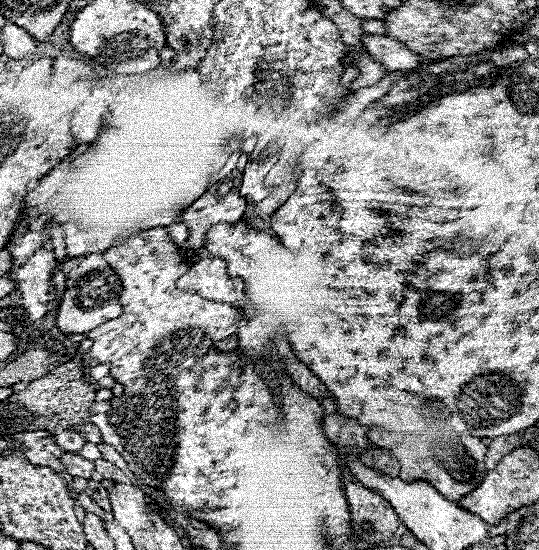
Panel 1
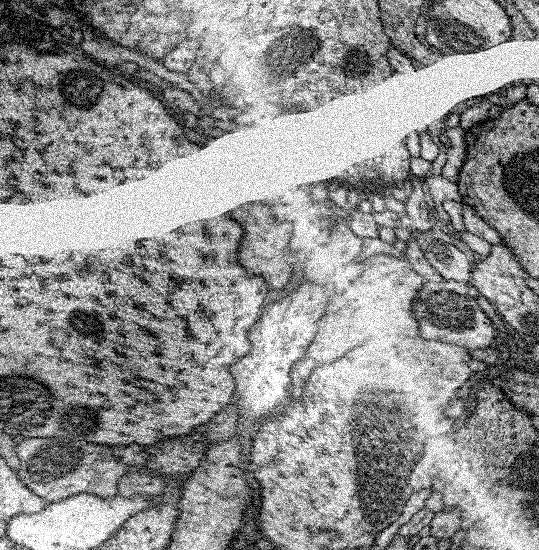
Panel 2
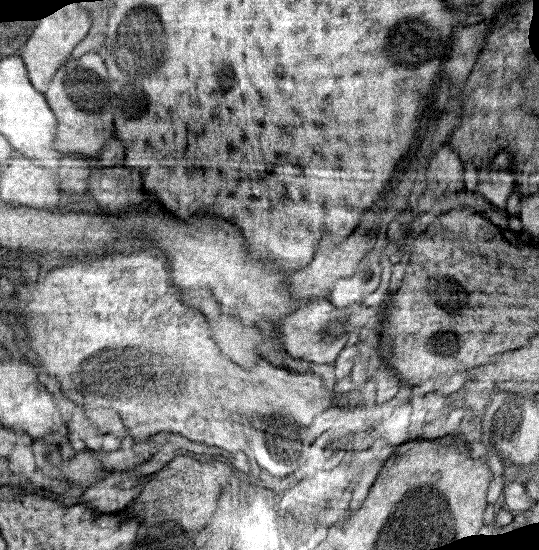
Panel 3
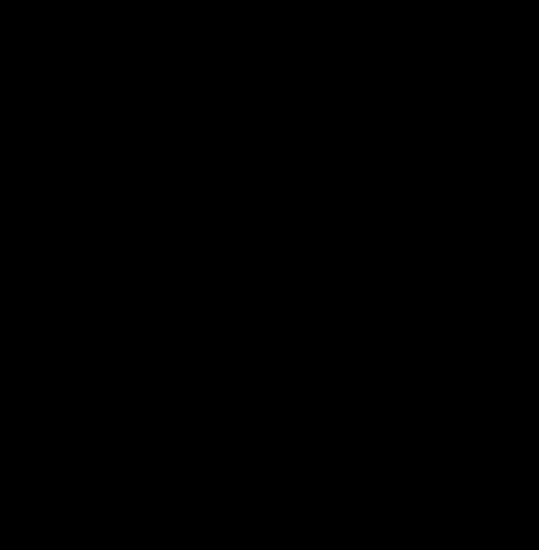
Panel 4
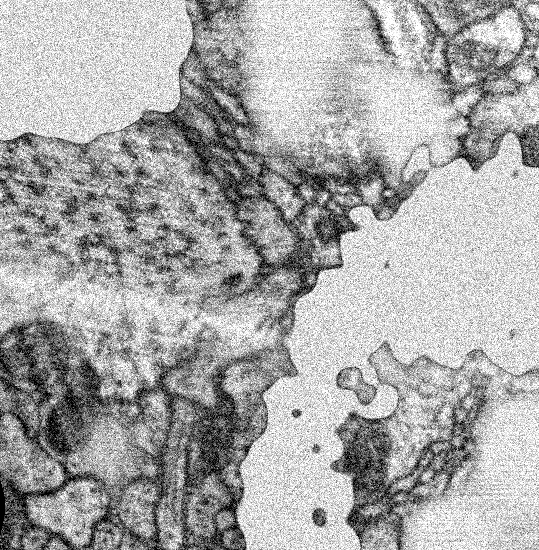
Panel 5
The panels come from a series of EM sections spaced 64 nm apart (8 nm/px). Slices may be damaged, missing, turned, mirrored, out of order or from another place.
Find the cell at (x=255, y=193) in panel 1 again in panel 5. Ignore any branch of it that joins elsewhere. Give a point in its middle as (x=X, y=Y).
(x=286, y=197)

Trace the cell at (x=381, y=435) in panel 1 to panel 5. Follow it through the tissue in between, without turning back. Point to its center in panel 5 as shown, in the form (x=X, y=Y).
(x=124, y=413)

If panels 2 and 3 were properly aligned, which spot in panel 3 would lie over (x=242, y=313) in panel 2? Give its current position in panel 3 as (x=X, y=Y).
(x=282, y=240)

